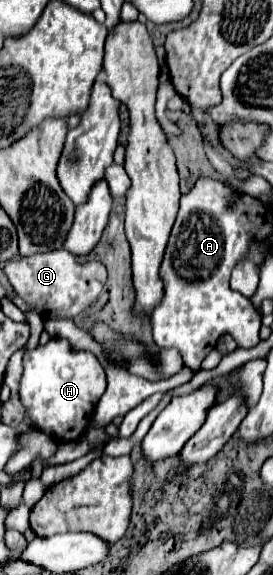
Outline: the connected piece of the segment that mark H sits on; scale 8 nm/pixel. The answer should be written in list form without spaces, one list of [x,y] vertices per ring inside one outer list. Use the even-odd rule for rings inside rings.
[[[50,338],[48,344],[36,346],[34,350],[24,354],[24,372],[20,378],[20,402],[26,408],[28,416],[34,422],[34,428],[48,434],[56,442],[76,442],[84,436],[86,426],[90,422],[90,416],[100,400],[100,396],[106,390],[106,374],[100,366],[98,358],[90,350],[72,350],[70,342],[66,338]]]

